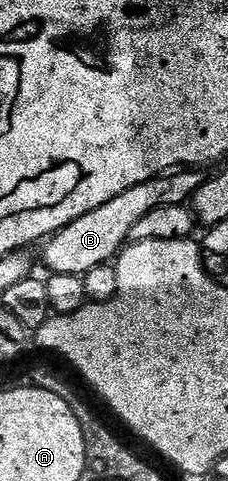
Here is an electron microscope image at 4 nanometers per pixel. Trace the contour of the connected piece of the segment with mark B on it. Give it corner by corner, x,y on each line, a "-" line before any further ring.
174,169
155,179
140,181
140,185
132,185
120,197
112,197
112,201
100,205
100,209
92,209
92,213
84,213
84,217
76,217
63,231
50,236
45,244
46,252
40,259
46,262
47,272
59,275
72,273
86,275
88,269
96,269
96,265
111,262
127,246
133,226
152,209
160,209
164,205
186,205
193,200
194,195
202,188
203,172
198,169

